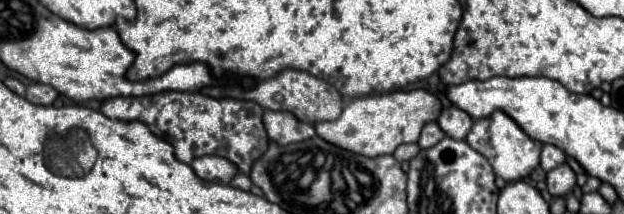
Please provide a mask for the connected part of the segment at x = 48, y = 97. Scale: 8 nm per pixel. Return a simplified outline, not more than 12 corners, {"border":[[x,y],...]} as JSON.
{"border":[[32,83],[26,99],[36,105],[52,105],[58,91],[50,85]]}

